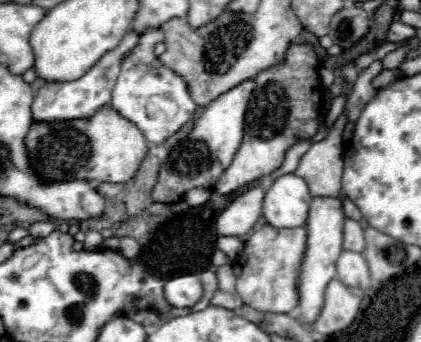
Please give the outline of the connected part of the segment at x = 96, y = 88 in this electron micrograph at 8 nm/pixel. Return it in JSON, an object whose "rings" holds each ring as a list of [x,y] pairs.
{"rings":[[[127,32],[125,38],[119,42],[119,46],[115,46],[113,50],[109,50],[85,76],[81,76],[79,80],[73,82],[47,82],[35,96],[33,100],[33,118],[35,120],[45,120],[45,122],[53,122],[53,120],[75,120],[75,118],[89,118],[93,116],[101,106],[109,104],[111,100],[111,92],[115,86],[115,80],[119,76],[121,70],[121,62],[125,58],[125,54],[135,46],[135,32]]]}

